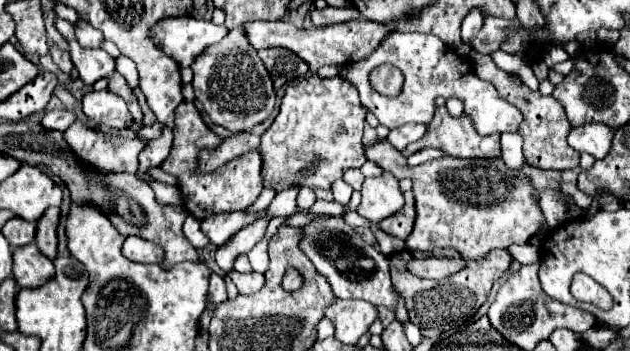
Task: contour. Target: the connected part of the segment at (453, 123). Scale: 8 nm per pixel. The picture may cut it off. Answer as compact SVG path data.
M439 107L439 109L435 111L433 121L427 125L425 135L423 135L419 141L407 145L407 147L401 151L401 155L403 155L403 157L409 157L409 155L413 155L415 151L421 151L423 147L437 147L437 149L441 149L443 153L447 153L447 155L451 155L451 157L463 157L463 159L471 159L471 157L499 157L499 155L501 155L499 137L501 137L499 133L479 135L479 133L475 131L473 121L469 119L469 115L463 113L461 117L451 117L449 111L447 111L447 107Z

